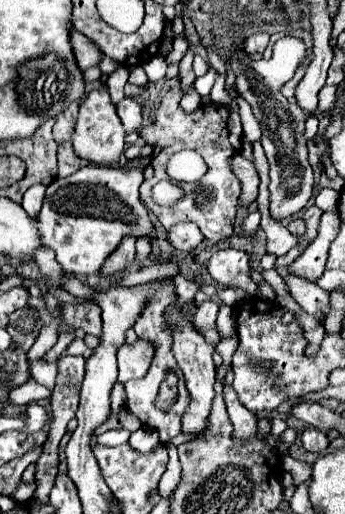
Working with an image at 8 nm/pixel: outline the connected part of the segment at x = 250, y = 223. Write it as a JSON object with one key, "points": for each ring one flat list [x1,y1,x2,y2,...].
{"points":[[251,212,251,214,243,220,241,230,239,230,237,236,251,236,251,234,257,232,257,228,259,228,259,212]]}

